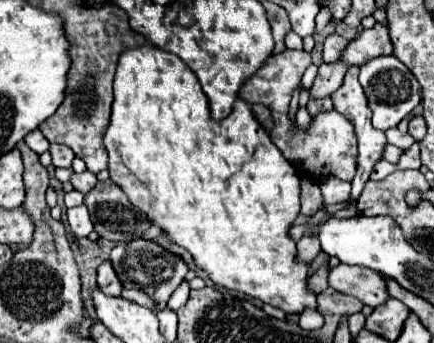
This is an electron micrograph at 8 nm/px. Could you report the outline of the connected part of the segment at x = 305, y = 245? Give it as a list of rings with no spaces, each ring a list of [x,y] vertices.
[[[304,236],[300,242],[298,242],[298,256],[300,260],[306,260],[306,262],[312,262],[320,252],[320,242],[318,238],[308,238]]]

